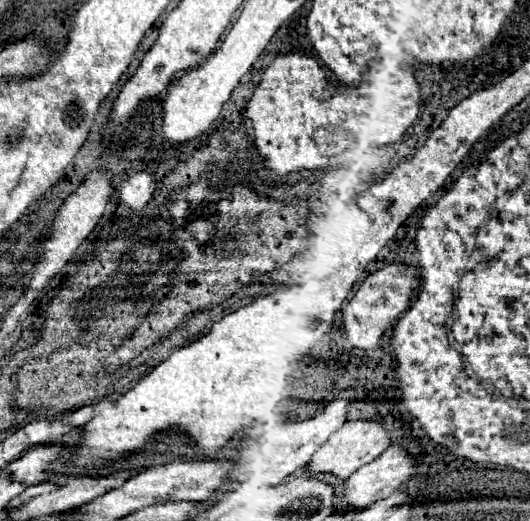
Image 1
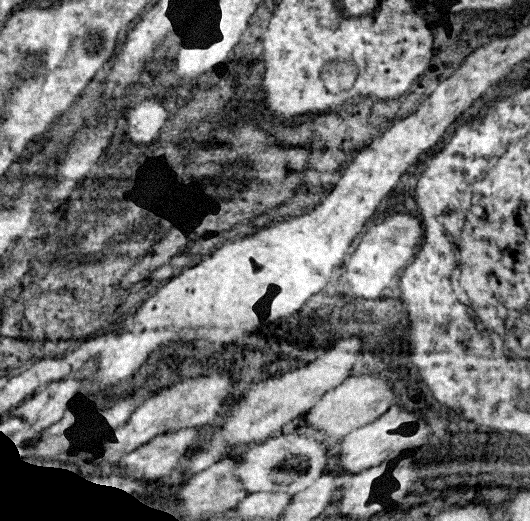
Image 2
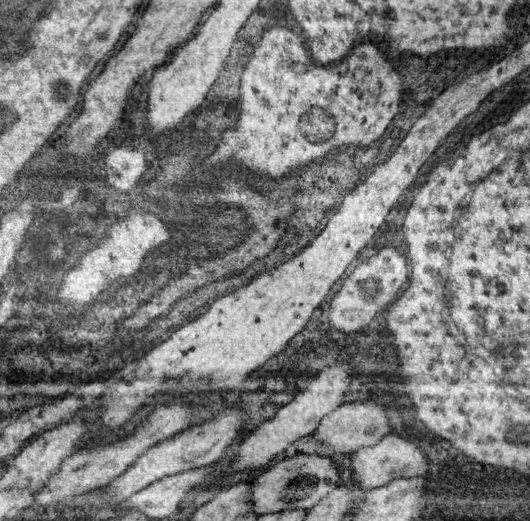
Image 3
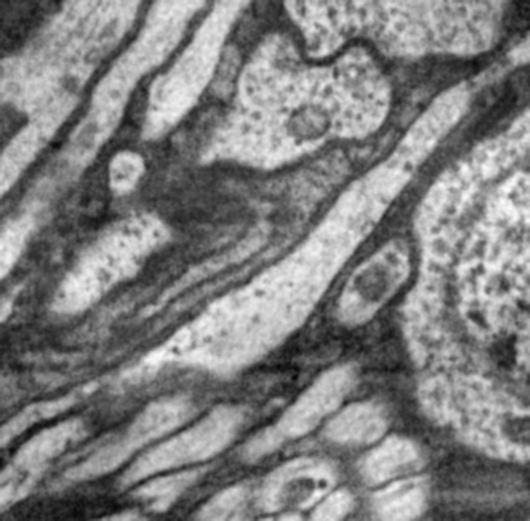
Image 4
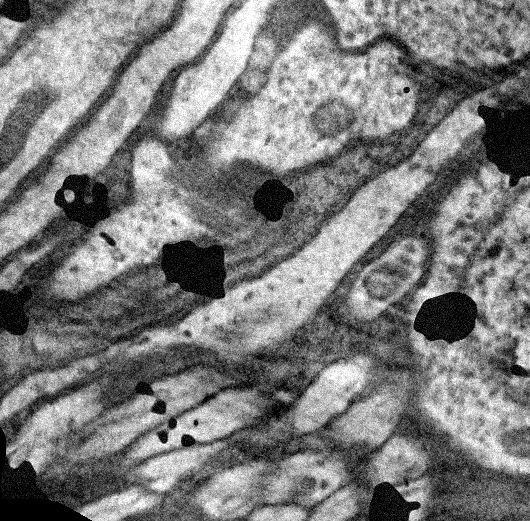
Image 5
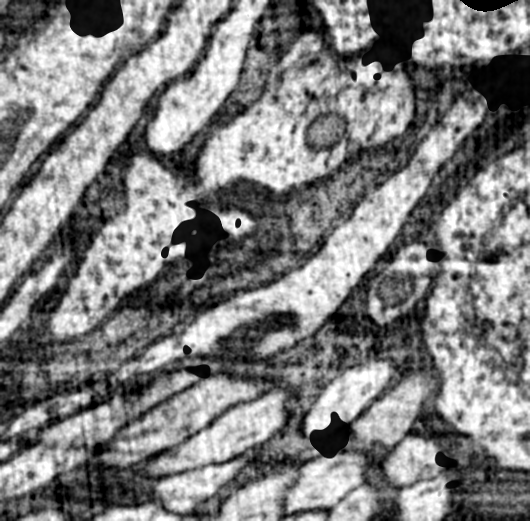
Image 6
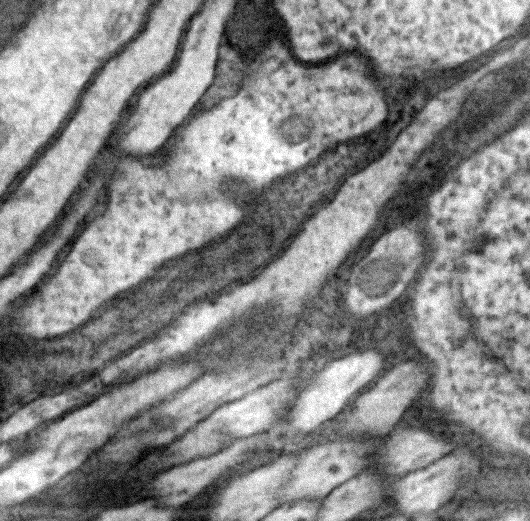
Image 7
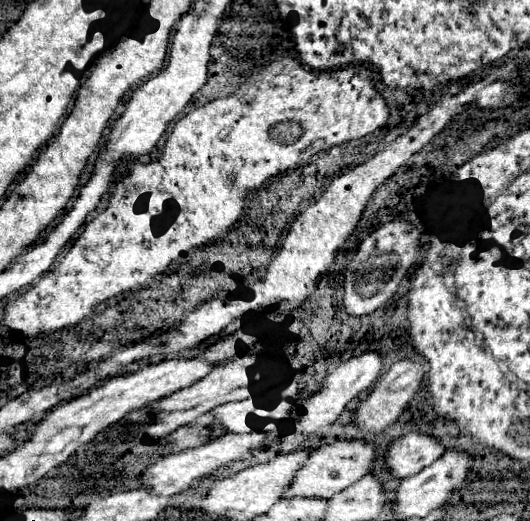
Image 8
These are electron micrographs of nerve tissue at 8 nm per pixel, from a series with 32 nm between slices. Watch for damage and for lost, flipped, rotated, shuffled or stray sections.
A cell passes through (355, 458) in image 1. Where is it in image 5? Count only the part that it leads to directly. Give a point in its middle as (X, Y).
(371, 422)

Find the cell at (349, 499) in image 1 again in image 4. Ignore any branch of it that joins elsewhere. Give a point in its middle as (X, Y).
(397, 456)

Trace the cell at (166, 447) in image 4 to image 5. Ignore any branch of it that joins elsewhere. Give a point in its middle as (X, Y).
(231, 410)

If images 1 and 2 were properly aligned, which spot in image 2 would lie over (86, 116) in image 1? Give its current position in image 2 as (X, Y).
(105, 45)

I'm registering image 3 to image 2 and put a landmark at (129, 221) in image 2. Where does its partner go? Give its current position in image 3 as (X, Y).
(119, 267)

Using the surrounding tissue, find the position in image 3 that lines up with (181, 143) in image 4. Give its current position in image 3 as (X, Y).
(183, 145)

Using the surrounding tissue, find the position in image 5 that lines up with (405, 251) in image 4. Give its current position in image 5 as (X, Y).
(418, 252)

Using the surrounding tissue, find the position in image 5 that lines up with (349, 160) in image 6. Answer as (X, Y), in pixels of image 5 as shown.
(350, 148)

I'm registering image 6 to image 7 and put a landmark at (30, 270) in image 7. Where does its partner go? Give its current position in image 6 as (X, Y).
(49, 267)

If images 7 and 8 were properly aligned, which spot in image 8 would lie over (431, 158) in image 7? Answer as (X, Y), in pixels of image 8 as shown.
(429, 159)

